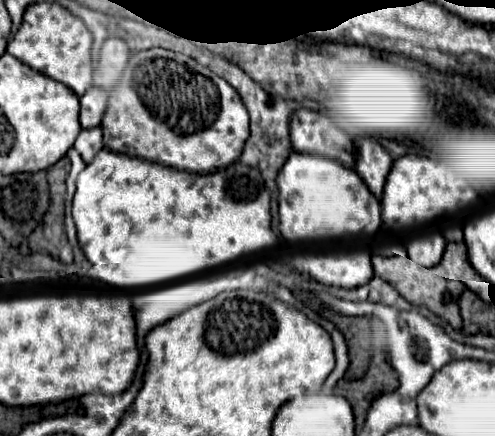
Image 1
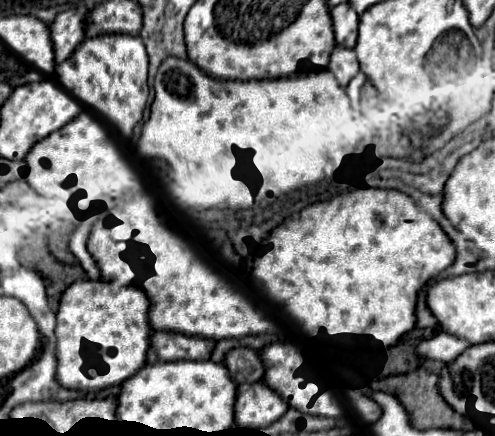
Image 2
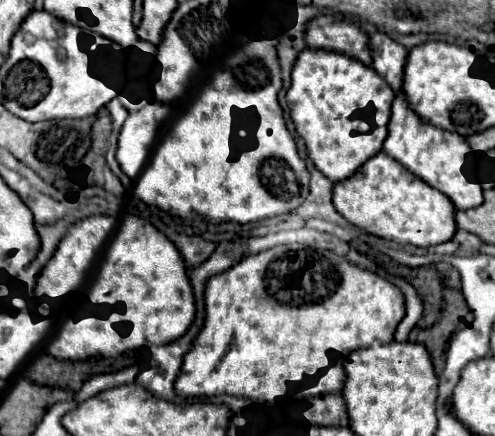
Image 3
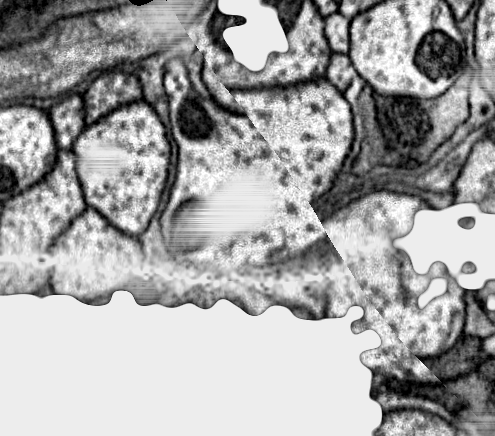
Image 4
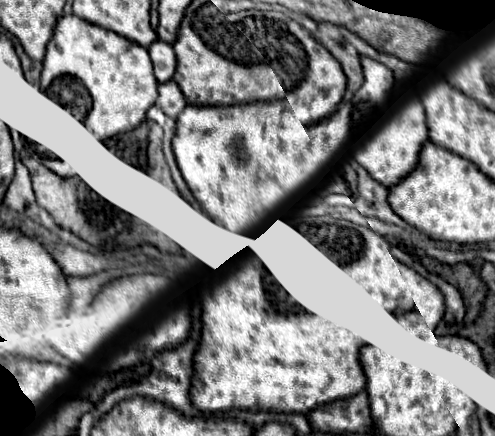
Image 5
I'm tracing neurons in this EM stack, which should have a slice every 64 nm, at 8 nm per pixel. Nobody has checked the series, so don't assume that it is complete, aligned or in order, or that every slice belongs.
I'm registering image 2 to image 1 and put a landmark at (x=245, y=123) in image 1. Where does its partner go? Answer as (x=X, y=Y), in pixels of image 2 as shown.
(x=187, y=25)

